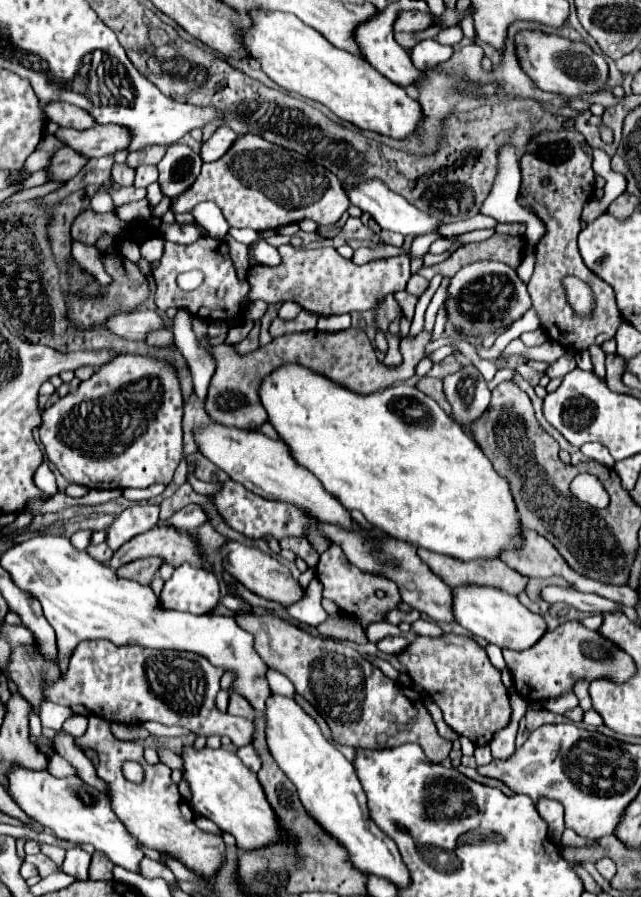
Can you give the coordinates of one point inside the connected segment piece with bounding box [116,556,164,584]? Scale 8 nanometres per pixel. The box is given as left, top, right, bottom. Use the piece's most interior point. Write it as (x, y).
(142, 571)

